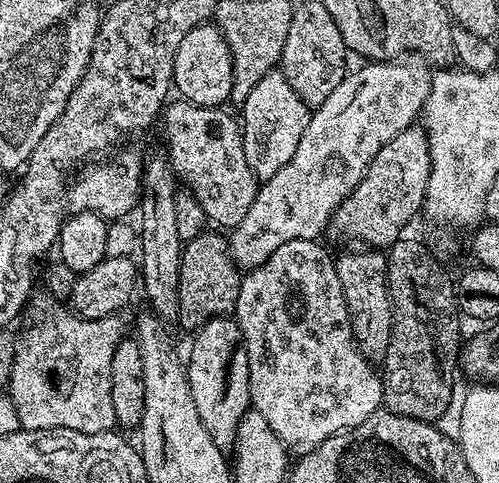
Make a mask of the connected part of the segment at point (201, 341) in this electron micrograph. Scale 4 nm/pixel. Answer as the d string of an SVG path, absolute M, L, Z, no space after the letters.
M222 316L203 324L192 338L193 347L189 350L189 358L187 357L191 400L195 400L195 408L199 412L199 420L203 420L203 428L211 432L215 448L232 451L237 439L239 420L243 420L245 413L251 409L247 348L241 329L236 317Z

